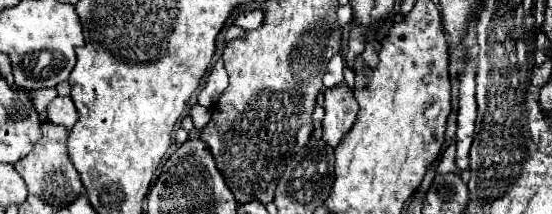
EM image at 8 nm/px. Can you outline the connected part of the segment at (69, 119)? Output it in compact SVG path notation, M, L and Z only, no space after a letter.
M55 97L47 105L47 113L49 113L47 119L55 125L63 125L63 127L71 129L77 123L77 109L75 109L71 97Z

